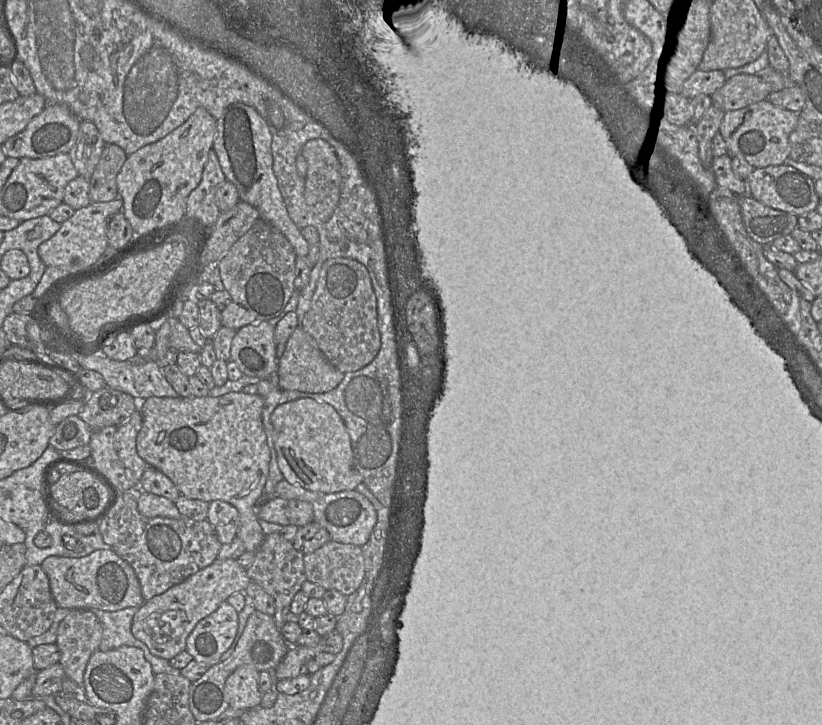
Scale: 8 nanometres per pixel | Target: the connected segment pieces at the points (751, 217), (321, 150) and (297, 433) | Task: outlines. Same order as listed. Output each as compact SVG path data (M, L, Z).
M749 194L737 196L745 230L762 246L770 246L775 239L790 235L798 227L798 216L768 207Z
M322 139L308 141L301 154L307 161L305 200L322 222L332 216L340 198L340 164L335 151Z
M300 398L281 404L271 415L274 446L286 481L310 491L336 493L355 490L362 478L354 468L351 441L336 410L325 402Z

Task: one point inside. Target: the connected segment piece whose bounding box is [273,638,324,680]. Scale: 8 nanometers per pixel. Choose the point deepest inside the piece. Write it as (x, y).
(294, 664)

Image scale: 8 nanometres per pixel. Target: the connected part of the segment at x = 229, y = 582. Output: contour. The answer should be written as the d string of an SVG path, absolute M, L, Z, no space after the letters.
M217 559L164 593L145 601L133 616L131 632L146 644L151 654L170 660L186 650L186 640L201 619L214 612L230 595L245 592L250 582L246 569L237 560Z

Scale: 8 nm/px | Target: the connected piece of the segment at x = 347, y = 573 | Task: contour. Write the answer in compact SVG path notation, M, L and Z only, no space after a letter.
M328 541L303 557L306 578L325 590L337 590L345 596L354 592L364 578L364 559L361 548L354 544Z

